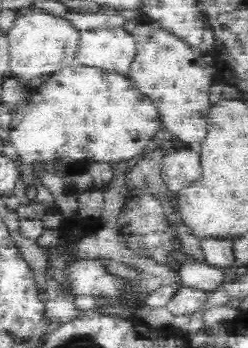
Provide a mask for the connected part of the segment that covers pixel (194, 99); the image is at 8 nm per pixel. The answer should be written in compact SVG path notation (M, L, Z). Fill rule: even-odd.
M139 22L129 26L136 42L136 55L129 67L129 77L145 95L155 100L162 127L184 143L206 137L206 117L212 107L210 87L217 69L208 64L198 48L182 41L176 34L156 22Z

